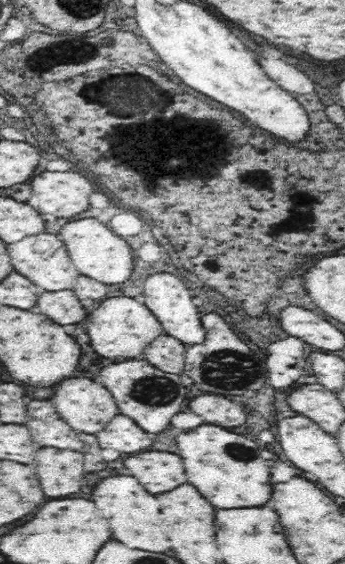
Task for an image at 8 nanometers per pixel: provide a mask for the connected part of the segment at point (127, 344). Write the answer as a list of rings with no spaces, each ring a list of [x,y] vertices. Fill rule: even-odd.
[[[111,297],[105,299],[89,317],[87,317],[87,335],[91,337],[93,349],[101,357],[125,357],[125,359],[139,359],[143,357],[145,349],[161,335],[165,329],[157,315],[151,309],[141,305],[131,297]]]

